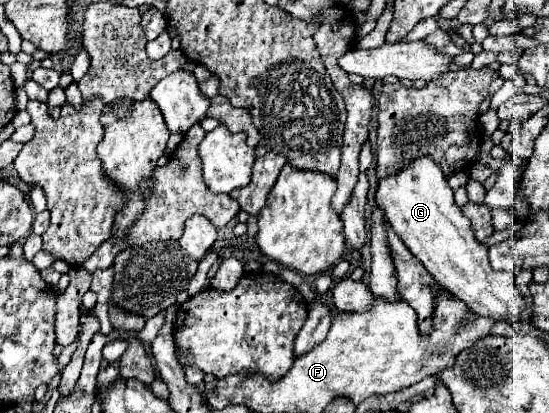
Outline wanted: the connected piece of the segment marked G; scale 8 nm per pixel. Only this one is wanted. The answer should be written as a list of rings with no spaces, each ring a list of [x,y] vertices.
[[[420,156],[414,162],[408,162],[404,170],[380,178],[376,204],[406,248],[424,264],[442,288],[464,300],[478,316],[506,320],[510,324],[518,322],[524,300],[514,284],[514,274],[492,270],[488,264],[488,250],[474,238],[470,220],[454,204],[452,188],[430,156]]]

